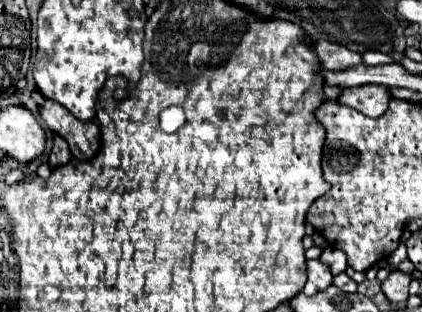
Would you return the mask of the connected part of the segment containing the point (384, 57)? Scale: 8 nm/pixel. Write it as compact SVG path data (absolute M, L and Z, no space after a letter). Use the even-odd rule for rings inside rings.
M364 52L362 58L364 58L364 64L390 64L390 62L394 62L390 54L382 54L382 52Z

